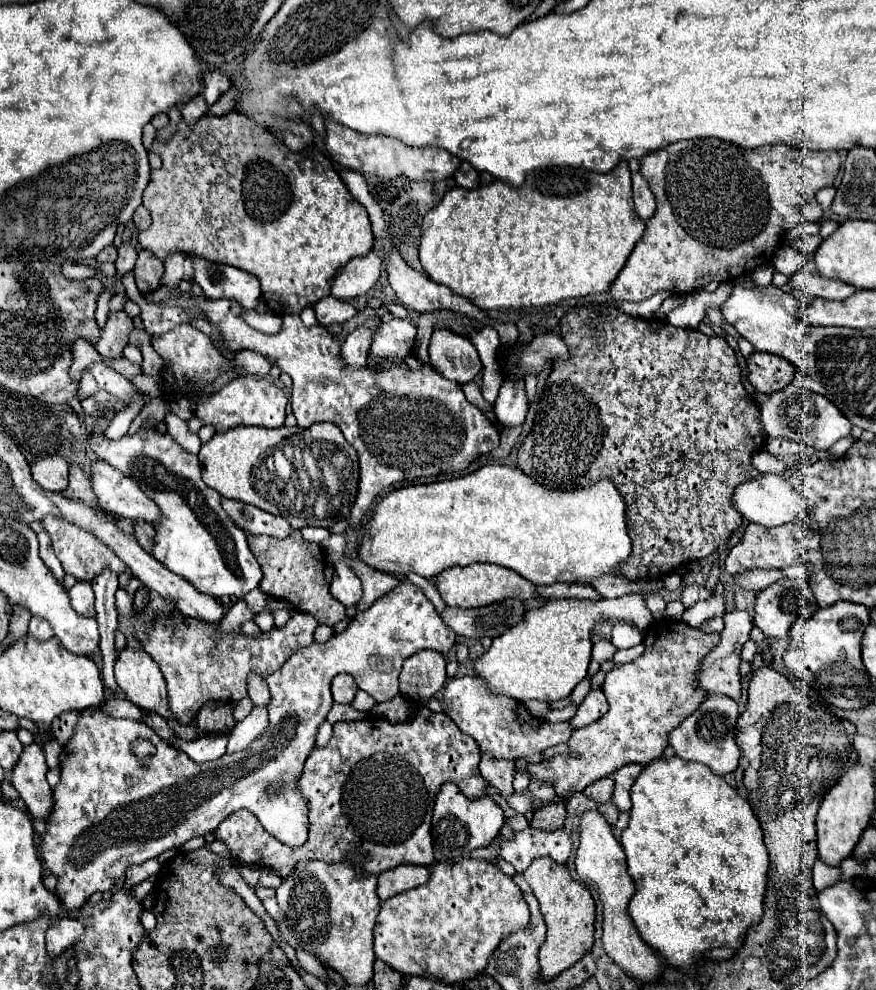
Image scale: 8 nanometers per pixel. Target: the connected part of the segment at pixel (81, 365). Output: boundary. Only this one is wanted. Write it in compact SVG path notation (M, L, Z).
M77 339L75 343L73 343L73 365L71 365L71 379L73 381L81 381L81 373L83 373L83 369L87 367L87 365L91 365L91 363L95 363L95 361L99 361L99 353L95 351L95 347L85 339Z

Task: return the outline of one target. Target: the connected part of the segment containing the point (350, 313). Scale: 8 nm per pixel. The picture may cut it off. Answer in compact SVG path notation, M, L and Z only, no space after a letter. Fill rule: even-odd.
M323 297L313 305L315 317L321 325L335 325L335 323L345 323L357 315L357 309L349 301L341 301L335 297Z

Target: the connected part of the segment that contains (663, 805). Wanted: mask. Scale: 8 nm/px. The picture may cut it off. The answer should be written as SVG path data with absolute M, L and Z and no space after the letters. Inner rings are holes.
M661 757L661 759L653 761L651 765L643 767L641 775L637 777L637 781L631 787L631 801L633 801L631 819L629 819L627 829L621 835L621 845L627 855L629 875L635 879L635 887L637 887L637 893L629 901L629 915L635 921L635 927L639 929L643 941L647 941L651 947L655 947L655 951L659 951L671 965L675 965L679 969L691 969L701 959L703 951L709 951L713 947L739 949L739 945L743 945L745 931L753 923L759 923L759 917L763 915L763 895L765 895L767 871L769 871L769 855L767 855L767 849L763 843L763 833L761 833L759 821L753 815L751 805L743 797L739 797L737 791L723 781L723 777L715 775L705 765L689 763L679 757L671 757L671 759Z

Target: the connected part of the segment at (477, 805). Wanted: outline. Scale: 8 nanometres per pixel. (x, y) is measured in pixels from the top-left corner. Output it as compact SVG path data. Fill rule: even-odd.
M445 783L437 795L433 811L431 835L435 853L445 861L457 861L461 857L467 857L475 849L489 847L493 839L499 835L503 823L505 823L503 809L493 799L485 795L481 799L471 801L453 783Z

